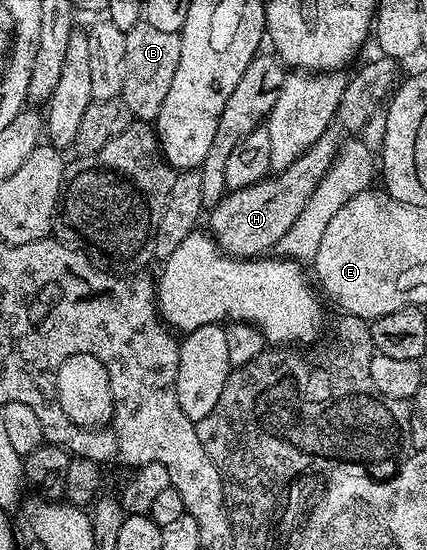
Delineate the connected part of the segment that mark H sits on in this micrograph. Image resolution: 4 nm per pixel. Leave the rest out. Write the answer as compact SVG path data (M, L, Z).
M383 55L377 58L377 61L366 62L356 74L351 74L346 91L342 95L342 103L338 103L338 111L334 115L332 125L324 132L322 139L318 139L303 155L294 159L290 167L281 169L275 175L269 175L250 187L225 192L223 199L211 206L206 225L208 221L207 228L212 238L224 252L241 259L259 257L267 254L271 245L272 248L279 246L282 235L286 235L286 231L294 227L294 219L302 215L302 207L306 207L314 187L318 187L324 172L332 164L332 158L342 138L345 135L360 134L369 119L381 108L382 103L389 100L397 84L397 62Z

